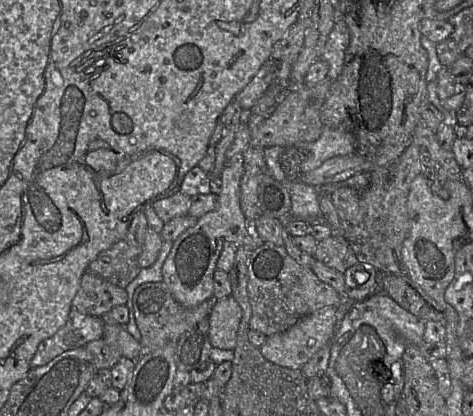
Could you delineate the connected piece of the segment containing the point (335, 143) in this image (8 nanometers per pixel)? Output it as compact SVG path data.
M329 127L323 128L316 141L294 145L307 151L306 160L299 166L300 173L314 170L332 157L348 155L356 150L356 142L351 133Z

